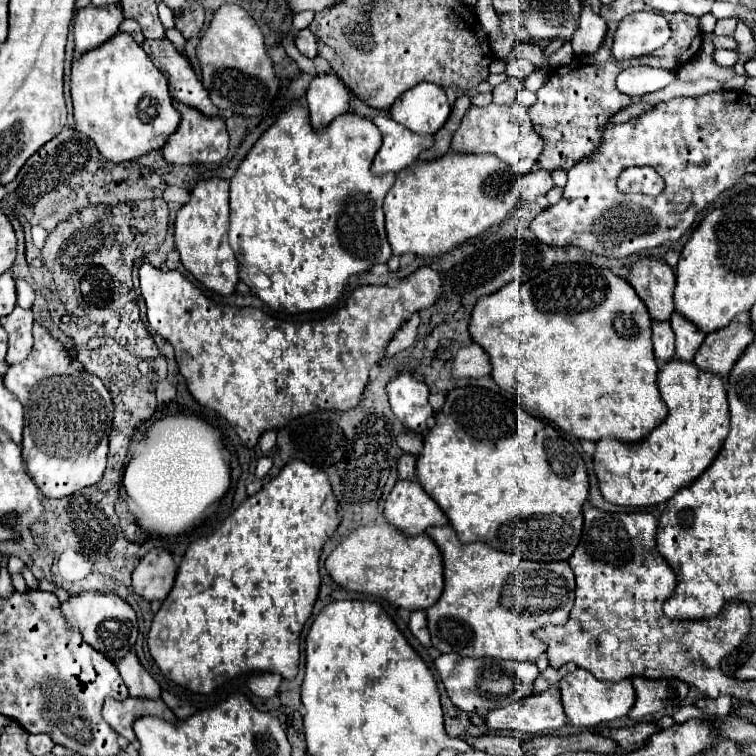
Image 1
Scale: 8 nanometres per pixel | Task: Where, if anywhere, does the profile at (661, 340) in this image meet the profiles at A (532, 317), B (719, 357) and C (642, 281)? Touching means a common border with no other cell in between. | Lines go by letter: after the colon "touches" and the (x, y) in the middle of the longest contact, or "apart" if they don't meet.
A: touches (652, 344)
B: apart
C: touches (659, 321)

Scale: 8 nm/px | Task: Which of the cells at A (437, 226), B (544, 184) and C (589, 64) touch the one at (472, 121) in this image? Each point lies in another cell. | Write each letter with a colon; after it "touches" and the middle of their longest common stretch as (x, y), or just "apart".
A: touches (488, 153)
B: touches (527, 173)
C: touches (536, 134)

